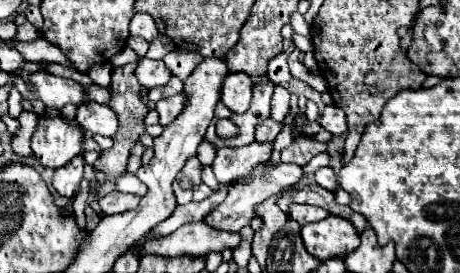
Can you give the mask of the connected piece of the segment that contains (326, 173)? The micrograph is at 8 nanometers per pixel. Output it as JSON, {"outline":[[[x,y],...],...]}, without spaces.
{"outline":[[[321,167],[321,169],[317,169],[315,179],[317,179],[317,185],[323,187],[323,189],[327,189],[327,191],[335,191],[335,189],[337,189],[337,175],[333,173],[331,167]]]}

